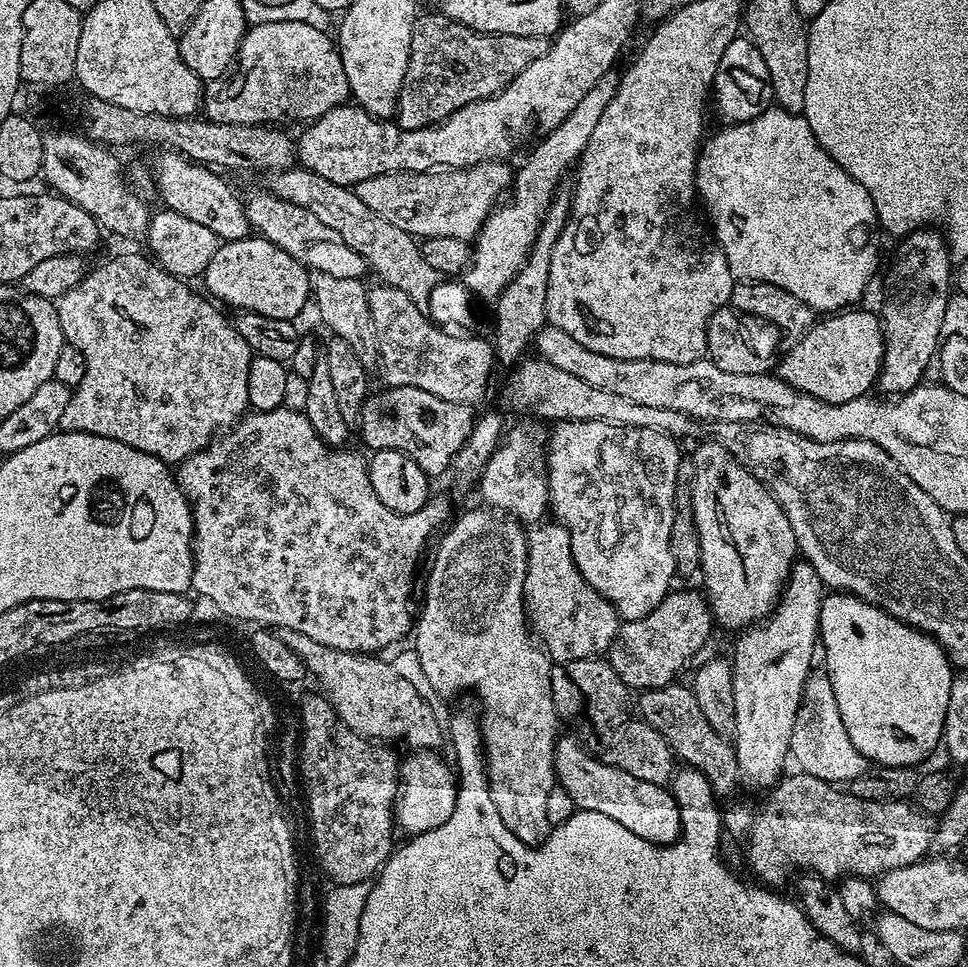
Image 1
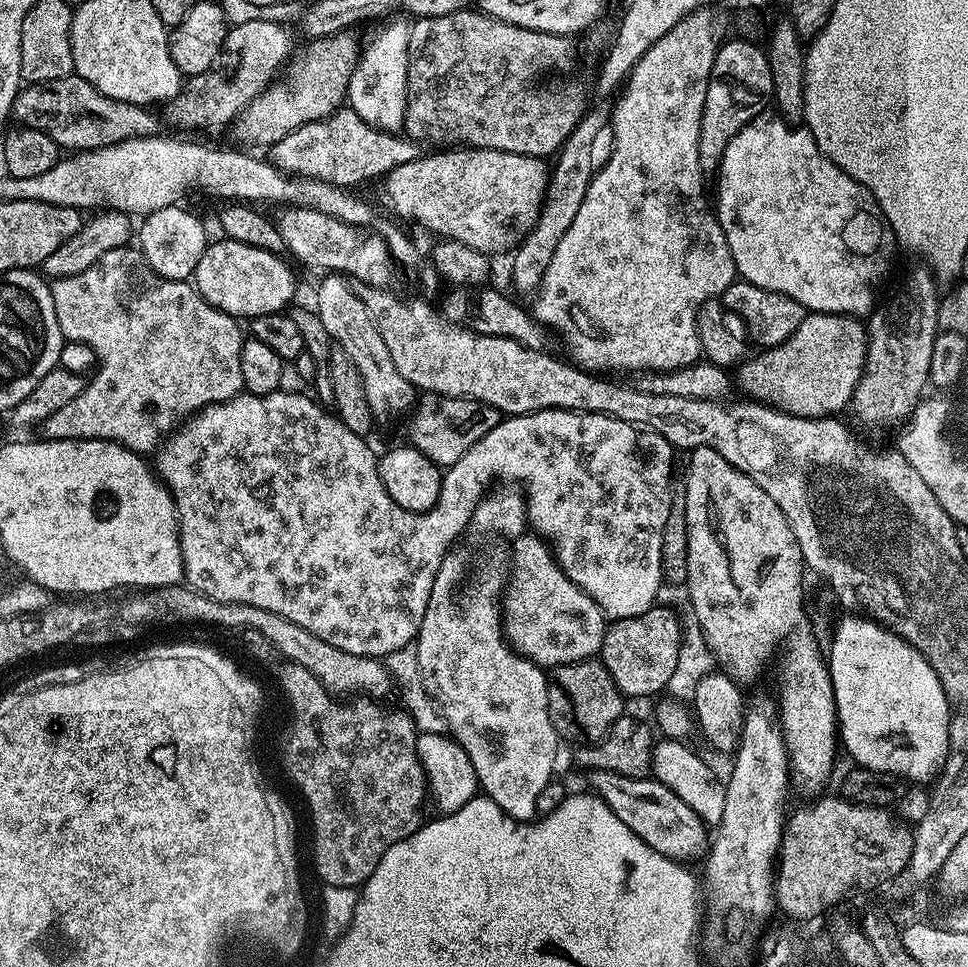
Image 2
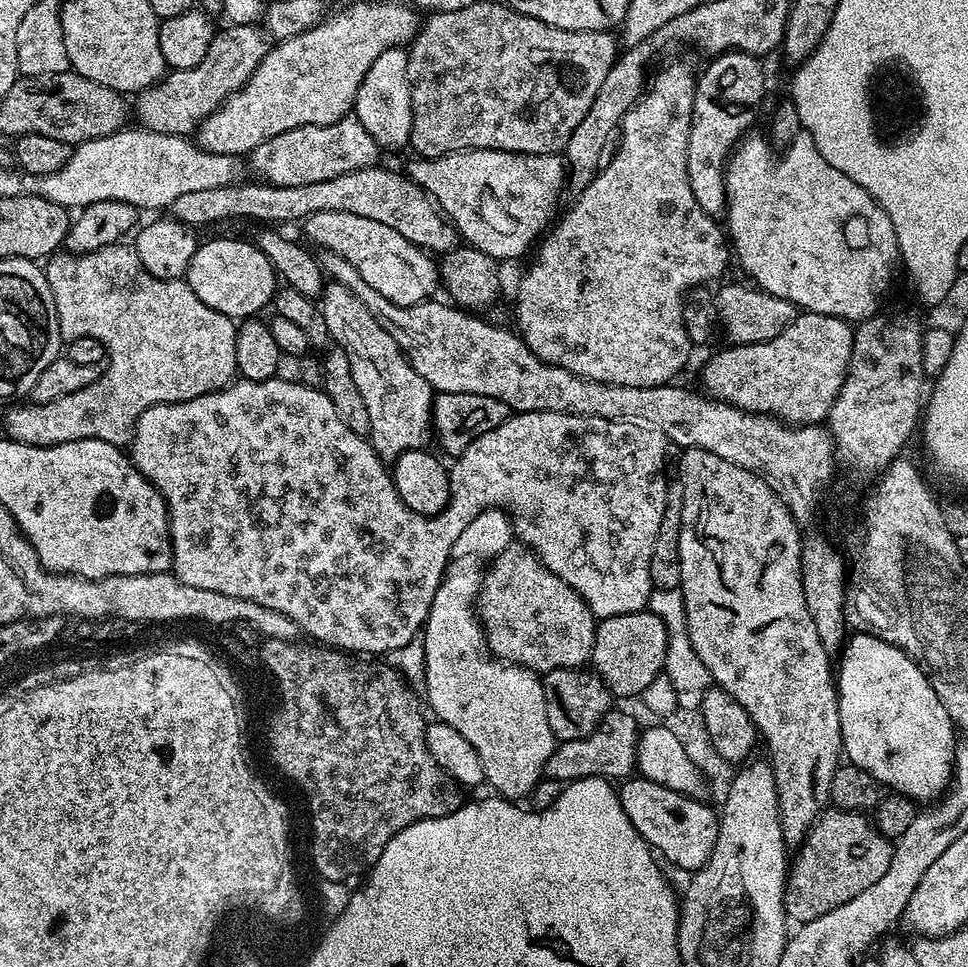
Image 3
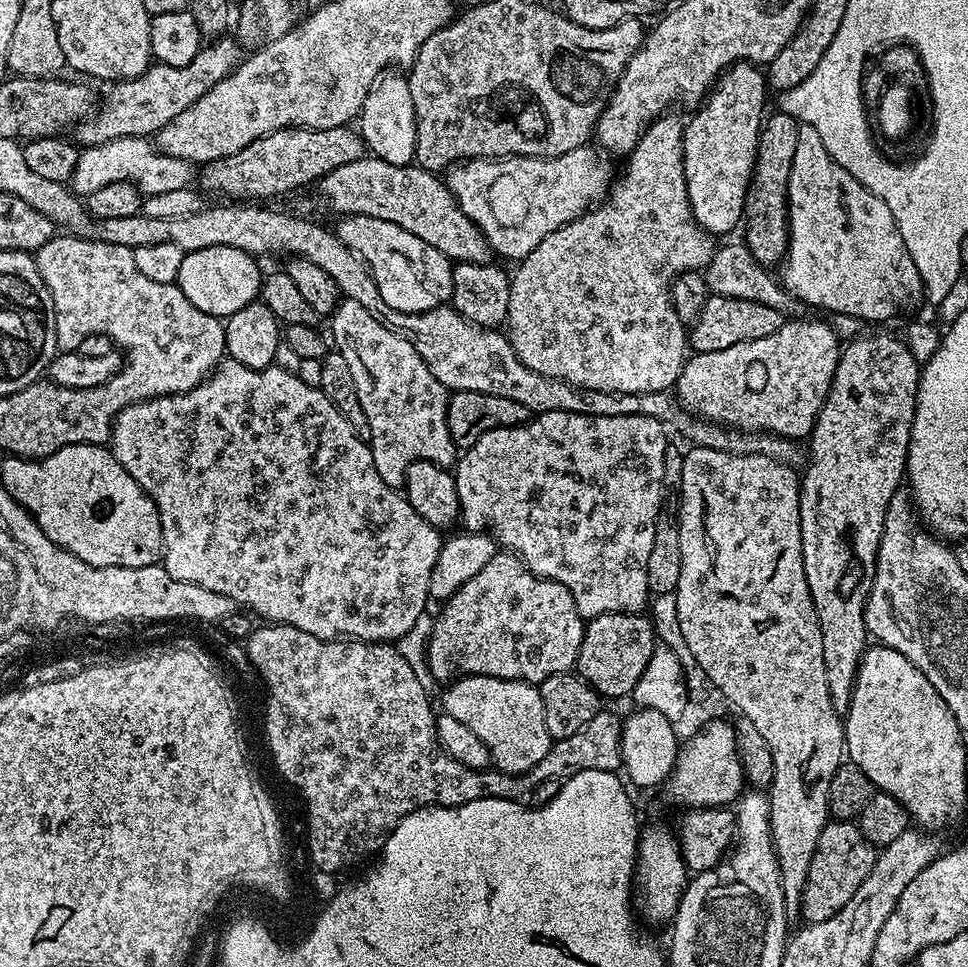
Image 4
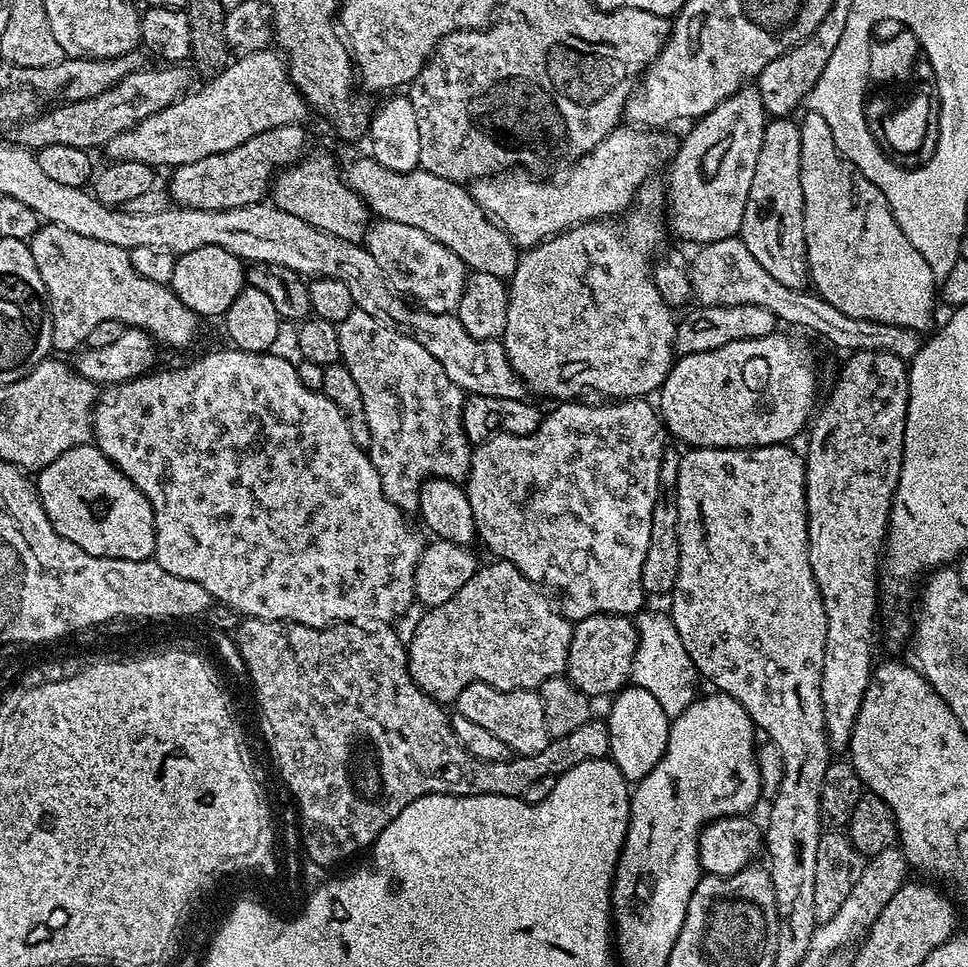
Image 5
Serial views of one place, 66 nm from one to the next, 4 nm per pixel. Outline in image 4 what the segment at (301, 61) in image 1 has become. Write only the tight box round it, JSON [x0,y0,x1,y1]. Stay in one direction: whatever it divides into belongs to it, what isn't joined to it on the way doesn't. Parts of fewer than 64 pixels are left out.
[74,38,242,148]

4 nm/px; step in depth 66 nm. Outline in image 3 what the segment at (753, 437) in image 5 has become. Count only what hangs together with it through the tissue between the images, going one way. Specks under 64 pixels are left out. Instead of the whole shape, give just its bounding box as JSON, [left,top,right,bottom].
[703,311,854,424]

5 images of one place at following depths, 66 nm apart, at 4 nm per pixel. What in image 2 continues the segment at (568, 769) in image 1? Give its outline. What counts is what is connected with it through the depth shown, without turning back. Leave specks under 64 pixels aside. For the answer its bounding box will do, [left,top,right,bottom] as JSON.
[587,771,710,862]

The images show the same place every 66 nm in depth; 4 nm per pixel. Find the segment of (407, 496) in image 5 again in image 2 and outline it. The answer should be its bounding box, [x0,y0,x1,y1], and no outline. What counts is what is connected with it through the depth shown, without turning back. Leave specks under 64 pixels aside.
[315,274,414,420]

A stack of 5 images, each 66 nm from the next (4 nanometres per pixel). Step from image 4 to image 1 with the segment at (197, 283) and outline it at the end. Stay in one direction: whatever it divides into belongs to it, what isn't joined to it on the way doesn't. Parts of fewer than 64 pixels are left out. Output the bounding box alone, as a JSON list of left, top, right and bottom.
[202,234,310,321]

